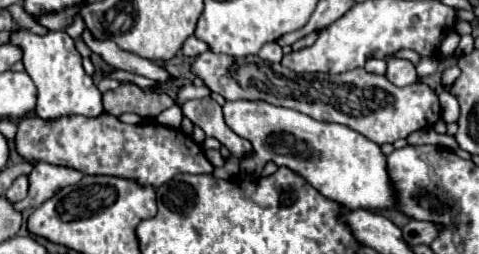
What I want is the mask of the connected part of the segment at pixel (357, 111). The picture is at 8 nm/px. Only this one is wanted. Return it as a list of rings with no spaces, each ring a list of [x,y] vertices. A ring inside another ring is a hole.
[[[203,52],[191,64],[191,72],[199,76],[211,92],[221,94],[225,100],[265,100],[265,102],[271,102],[273,106],[293,108],[321,122],[345,124],[379,146],[383,146],[385,142],[393,144],[395,140],[407,138],[411,132],[417,132],[423,128],[429,130],[441,118],[441,106],[439,106],[437,94],[427,84],[415,82],[411,86],[399,88],[391,84],[385,76],[369,74],[363,68],[355,68],[351,72],[343,72],[337,76],[331,76],[331,74],[297,76],[283,66],[259,62],[257,58],[229,58],[225,54]],[[249,64],[255,64],[257,74],[243,72],[243,66],[249,66]]]

